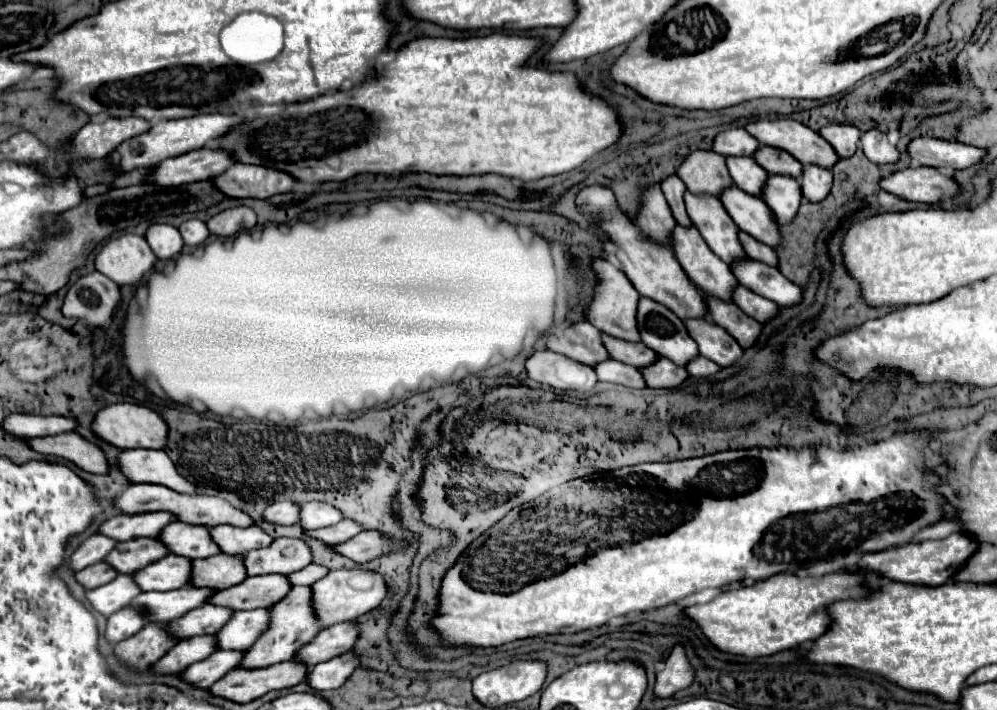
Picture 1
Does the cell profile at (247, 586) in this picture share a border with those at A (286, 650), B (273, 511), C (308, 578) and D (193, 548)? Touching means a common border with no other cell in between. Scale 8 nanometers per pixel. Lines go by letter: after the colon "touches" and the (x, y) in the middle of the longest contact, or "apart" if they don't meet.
A: touches (280, 598)
B: apart
C: touches (288, 582)
D: apart

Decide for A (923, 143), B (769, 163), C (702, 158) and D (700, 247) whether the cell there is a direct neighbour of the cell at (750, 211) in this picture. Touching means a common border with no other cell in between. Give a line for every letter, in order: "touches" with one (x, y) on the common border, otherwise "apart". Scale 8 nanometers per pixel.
A: apart
B: apart
C: touches (724, 188)
D: apart

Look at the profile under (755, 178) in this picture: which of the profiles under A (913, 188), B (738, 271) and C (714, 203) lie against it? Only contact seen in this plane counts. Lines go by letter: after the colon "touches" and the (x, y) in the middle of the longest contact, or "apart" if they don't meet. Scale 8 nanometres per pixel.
A: apart
B: apart
C: apart

